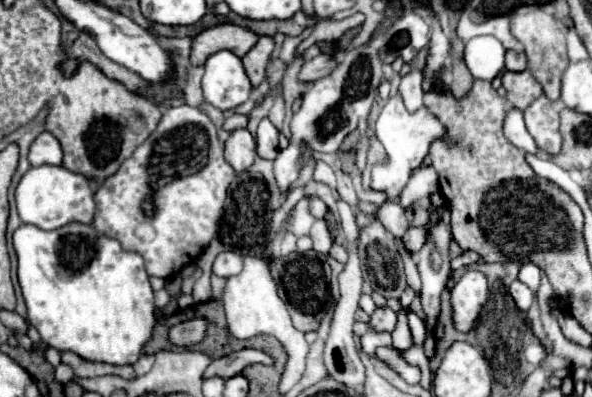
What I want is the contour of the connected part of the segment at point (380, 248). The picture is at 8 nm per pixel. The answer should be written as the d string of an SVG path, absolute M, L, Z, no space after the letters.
M371 218L369 224L363 226L361 236L359 236L359 254L361 254L361 268L365 270L363 280L369 282L369 286L383 294L385 298L399 298L401 292L405 290L405 272L403 272L403 260L399 254L401 240L395 238L379 218Z

